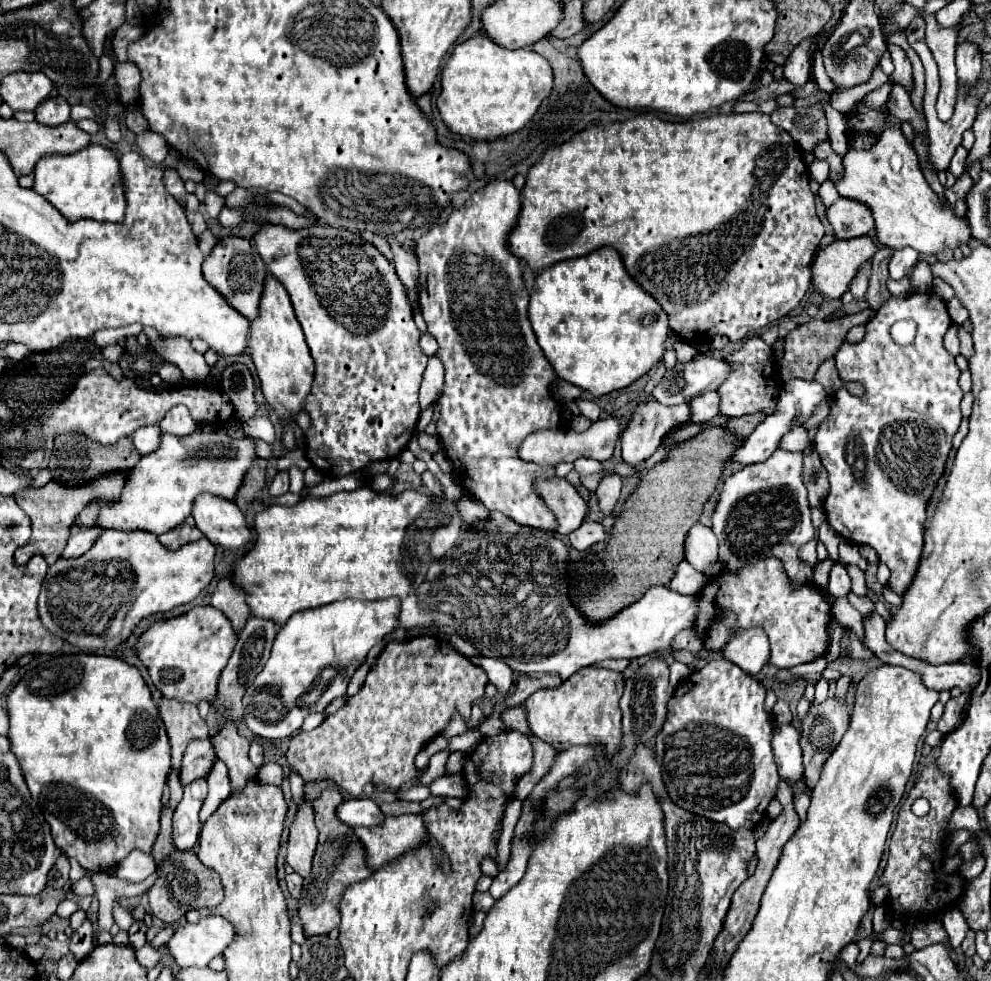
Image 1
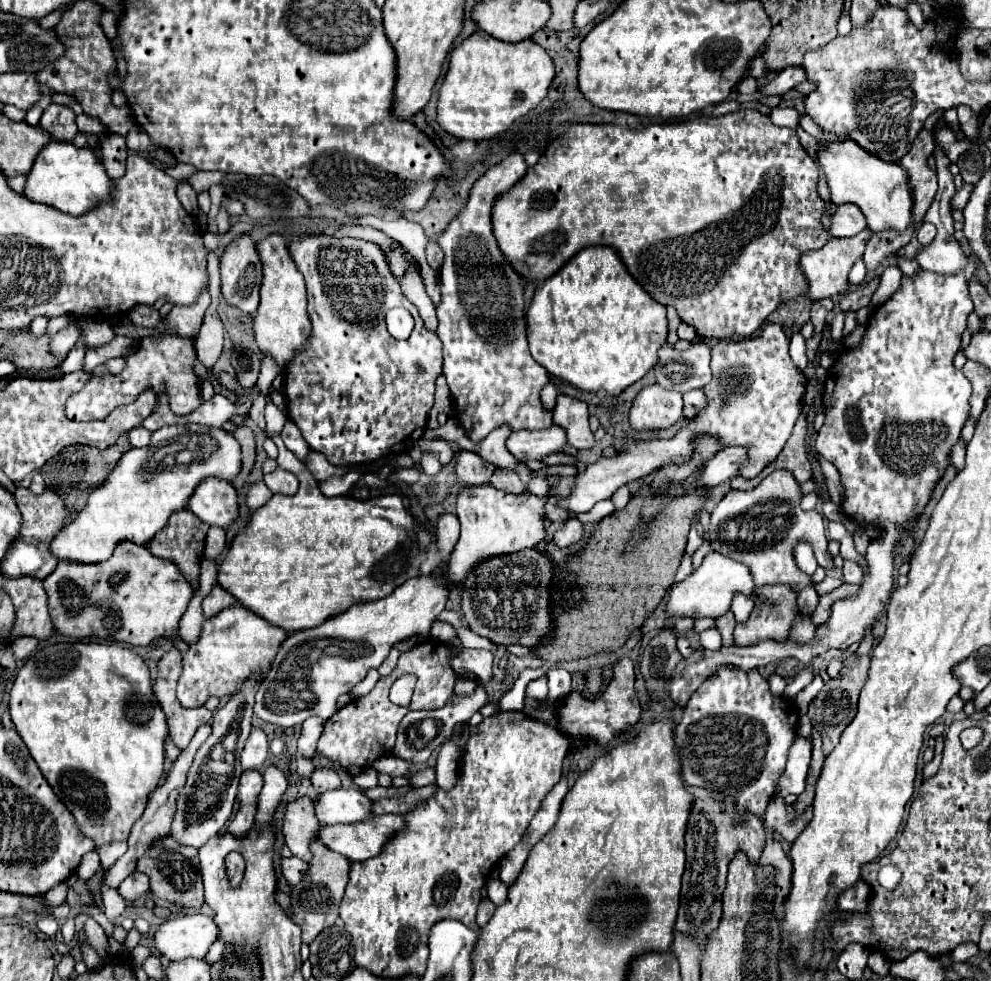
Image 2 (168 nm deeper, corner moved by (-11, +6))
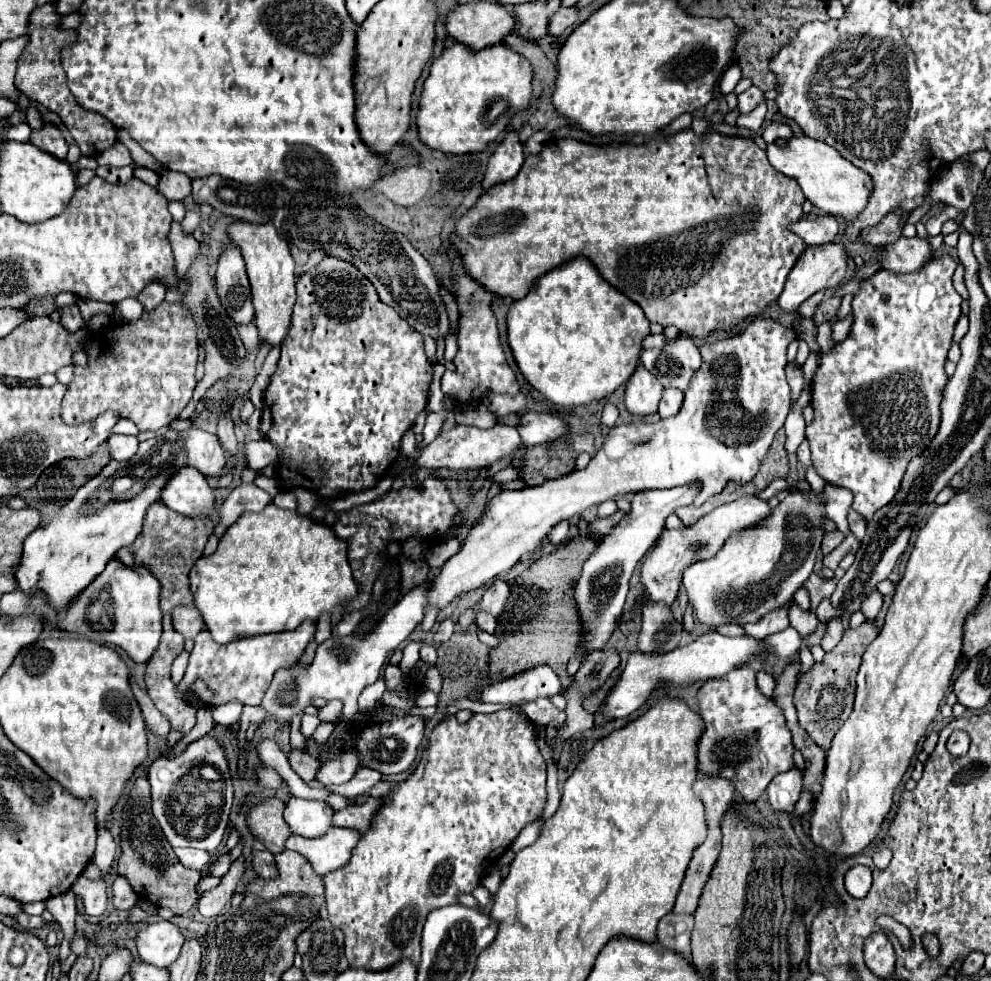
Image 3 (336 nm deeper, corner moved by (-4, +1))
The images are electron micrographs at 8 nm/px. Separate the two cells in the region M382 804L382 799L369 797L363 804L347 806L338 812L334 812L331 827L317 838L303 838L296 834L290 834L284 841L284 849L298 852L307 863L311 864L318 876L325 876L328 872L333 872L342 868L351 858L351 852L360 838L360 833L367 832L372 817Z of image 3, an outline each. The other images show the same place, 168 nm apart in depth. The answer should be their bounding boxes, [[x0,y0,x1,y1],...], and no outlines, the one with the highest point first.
[[331,797,382,833],[284,827,360,877]]

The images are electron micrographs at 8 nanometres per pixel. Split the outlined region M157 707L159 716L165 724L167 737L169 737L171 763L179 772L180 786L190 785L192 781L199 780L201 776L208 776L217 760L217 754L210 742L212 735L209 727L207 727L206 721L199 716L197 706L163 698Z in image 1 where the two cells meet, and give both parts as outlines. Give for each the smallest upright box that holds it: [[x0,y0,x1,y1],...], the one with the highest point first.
[[157,698,212,772],[179,738,217,786]]

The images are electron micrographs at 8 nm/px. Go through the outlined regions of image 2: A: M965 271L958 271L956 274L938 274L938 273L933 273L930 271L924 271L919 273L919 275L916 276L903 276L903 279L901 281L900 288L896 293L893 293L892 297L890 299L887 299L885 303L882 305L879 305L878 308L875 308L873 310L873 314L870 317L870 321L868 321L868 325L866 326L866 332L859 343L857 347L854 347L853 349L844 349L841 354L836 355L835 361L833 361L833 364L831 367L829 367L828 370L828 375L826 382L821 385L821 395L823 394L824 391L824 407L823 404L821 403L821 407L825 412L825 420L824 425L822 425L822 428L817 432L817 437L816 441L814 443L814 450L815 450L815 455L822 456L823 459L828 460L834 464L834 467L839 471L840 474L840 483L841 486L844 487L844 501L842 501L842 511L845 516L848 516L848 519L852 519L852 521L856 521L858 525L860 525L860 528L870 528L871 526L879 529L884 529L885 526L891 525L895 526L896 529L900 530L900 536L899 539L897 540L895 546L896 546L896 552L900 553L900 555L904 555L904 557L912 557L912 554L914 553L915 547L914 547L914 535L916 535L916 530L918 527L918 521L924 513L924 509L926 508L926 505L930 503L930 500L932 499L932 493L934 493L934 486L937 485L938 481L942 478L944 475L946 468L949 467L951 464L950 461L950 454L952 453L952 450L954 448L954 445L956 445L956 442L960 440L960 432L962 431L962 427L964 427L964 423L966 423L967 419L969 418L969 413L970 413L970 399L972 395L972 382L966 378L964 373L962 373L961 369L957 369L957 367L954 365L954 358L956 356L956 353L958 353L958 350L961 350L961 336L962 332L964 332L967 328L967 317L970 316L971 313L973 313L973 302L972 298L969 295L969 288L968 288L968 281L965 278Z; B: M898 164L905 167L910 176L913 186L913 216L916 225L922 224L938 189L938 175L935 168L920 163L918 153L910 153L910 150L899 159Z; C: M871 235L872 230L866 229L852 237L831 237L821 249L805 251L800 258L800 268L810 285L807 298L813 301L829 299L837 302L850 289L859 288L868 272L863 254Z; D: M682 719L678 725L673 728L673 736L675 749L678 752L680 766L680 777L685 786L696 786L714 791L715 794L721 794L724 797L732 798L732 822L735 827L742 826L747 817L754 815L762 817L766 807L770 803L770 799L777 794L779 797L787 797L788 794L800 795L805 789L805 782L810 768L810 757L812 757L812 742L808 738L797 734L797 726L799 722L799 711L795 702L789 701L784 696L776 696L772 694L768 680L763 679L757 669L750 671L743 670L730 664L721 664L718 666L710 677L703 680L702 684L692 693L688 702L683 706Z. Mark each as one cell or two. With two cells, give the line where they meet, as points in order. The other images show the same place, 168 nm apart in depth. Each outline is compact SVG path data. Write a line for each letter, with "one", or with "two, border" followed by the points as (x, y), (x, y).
A: one
B: one
C: two, border (862, 259), (860, 258), (847, 273), (847, 281), (852, 287)
D: two, border (797, 734), (787, 750), (785, 768), (777, 779), (776, 793)

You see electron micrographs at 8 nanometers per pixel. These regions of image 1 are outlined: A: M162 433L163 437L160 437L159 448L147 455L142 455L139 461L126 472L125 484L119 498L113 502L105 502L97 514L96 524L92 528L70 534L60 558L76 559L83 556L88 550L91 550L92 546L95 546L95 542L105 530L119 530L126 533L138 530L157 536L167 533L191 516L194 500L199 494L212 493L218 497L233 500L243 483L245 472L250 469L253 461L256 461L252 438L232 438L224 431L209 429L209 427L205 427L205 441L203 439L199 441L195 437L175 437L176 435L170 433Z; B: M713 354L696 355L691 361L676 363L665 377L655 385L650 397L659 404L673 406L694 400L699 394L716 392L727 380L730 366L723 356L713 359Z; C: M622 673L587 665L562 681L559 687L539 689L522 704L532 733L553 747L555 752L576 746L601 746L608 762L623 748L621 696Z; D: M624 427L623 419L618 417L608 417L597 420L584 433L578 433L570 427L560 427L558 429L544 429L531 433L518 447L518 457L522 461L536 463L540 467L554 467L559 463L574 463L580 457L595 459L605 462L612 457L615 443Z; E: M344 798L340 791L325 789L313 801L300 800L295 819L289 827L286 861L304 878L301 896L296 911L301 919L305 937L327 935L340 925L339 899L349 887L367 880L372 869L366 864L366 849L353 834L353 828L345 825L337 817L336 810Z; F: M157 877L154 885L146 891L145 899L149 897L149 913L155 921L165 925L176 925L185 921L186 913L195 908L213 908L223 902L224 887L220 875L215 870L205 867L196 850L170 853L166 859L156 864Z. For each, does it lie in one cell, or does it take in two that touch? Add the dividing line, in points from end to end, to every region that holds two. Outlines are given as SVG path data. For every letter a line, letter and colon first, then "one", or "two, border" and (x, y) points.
A: one
B: one
C: one
D: one
E: two, border (312, 804), (313, 820), (317, 829), (317, 841), (312, 856), (311, 870), (304, 878)
F: one

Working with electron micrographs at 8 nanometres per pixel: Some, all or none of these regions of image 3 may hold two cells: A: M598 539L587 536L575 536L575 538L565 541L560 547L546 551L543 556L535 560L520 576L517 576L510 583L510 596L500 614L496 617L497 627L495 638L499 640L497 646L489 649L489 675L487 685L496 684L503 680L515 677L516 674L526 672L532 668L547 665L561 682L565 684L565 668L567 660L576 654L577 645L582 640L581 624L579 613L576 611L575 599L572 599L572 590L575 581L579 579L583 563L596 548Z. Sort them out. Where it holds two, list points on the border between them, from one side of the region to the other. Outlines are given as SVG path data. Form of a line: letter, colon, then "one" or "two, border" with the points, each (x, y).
A: one

